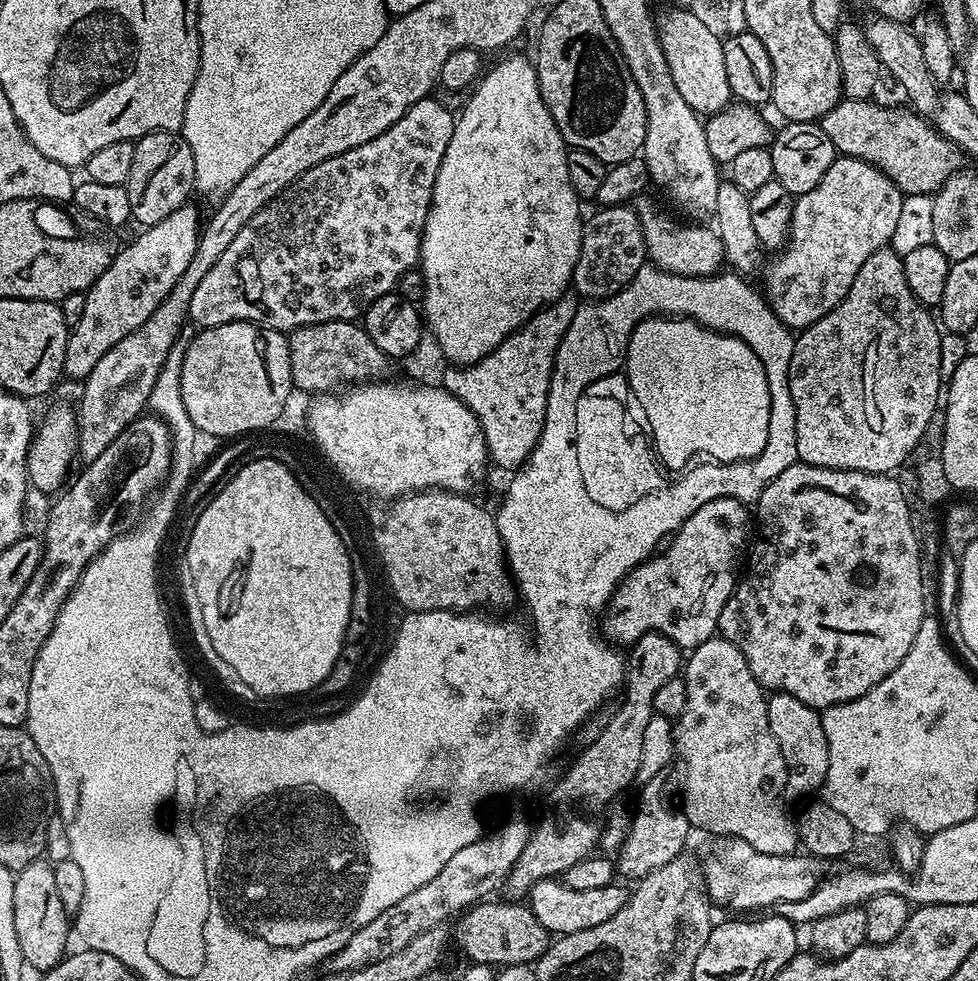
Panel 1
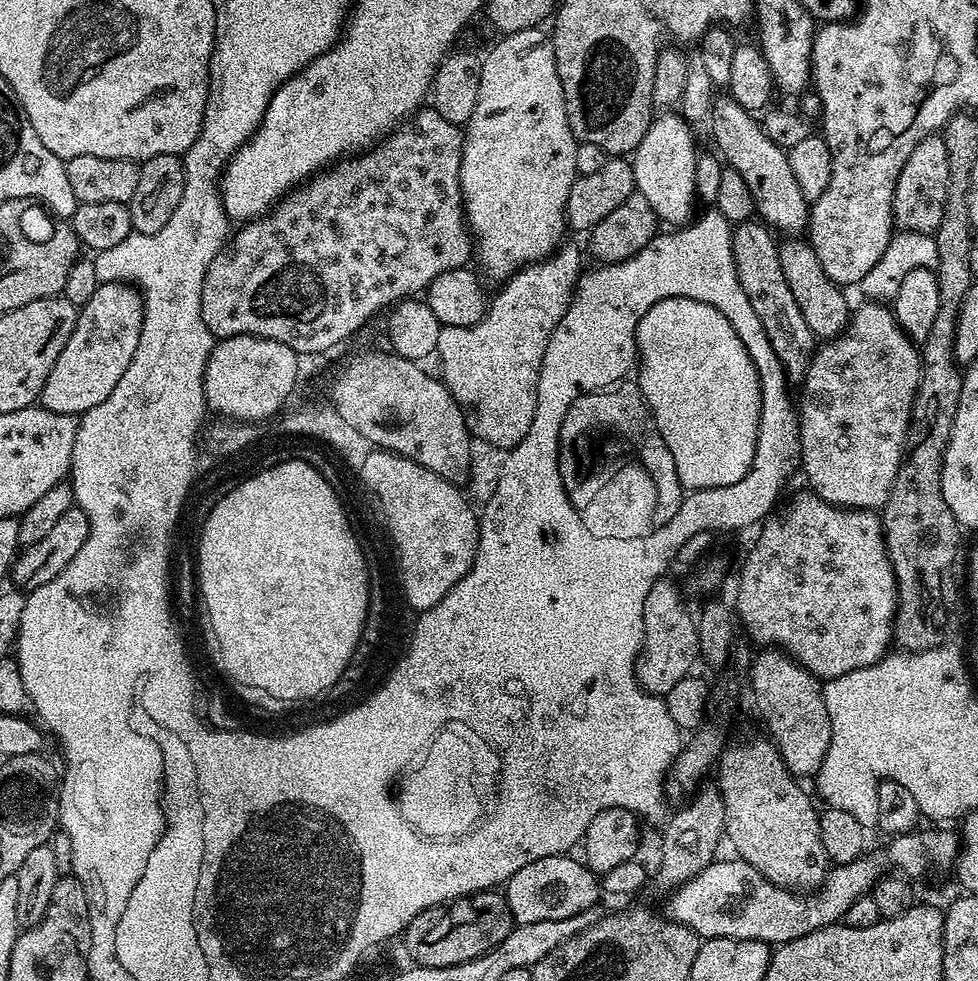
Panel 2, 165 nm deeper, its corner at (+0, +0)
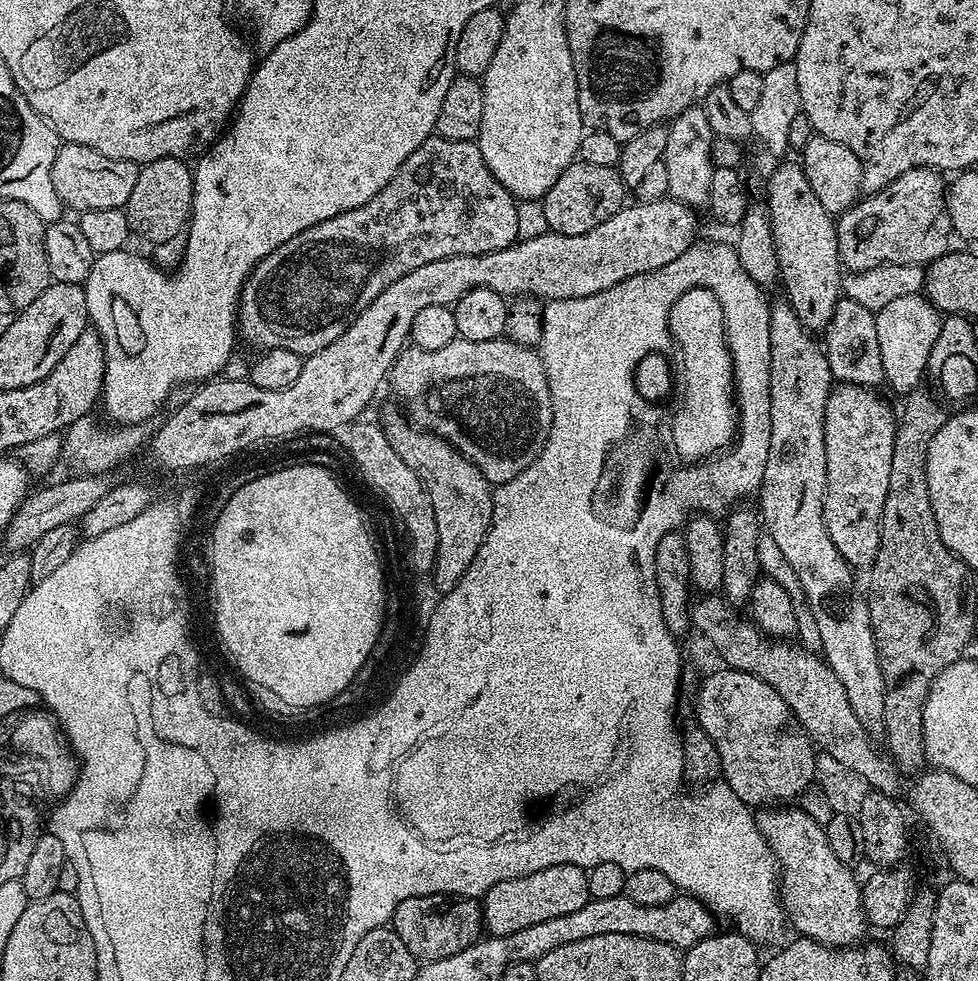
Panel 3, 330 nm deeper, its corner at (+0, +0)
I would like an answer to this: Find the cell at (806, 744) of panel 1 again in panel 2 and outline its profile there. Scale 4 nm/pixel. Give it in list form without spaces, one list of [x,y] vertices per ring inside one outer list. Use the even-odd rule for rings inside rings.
[[[779,650],[757,651],[752,657],[751,672],[756,712],[764,719],[767,735],[780,751],[788,771],[793,774],[819,772],[820,763],[830,746],[830,714],[826,714],[821,681],[788,653]]]

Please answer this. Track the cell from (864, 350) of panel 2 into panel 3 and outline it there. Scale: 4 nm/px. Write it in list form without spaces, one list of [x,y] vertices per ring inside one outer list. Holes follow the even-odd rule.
[[[840,384],[828,393],[824,415],[826,438],[826,494],[824,495],[824,521],[830,534],[830,542],[842,554],[849,568],[871,569],[878,554],[882,506],[886,506],[886,494],[890,490],[890,466],[894,454],[896,421],[894,408],[880,397],[876,390],[860,388],[856,384]]]

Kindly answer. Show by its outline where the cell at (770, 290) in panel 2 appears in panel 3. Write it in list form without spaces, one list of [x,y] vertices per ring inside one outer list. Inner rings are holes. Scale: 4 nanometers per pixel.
[[[787,302],[773,303],[770,314],[770,450],[766,454],[766,470],[758,493],[758,511],[766,536],[772,539],[774,547],[780,551],[782,559],[788,563],[790,571],[796,575],[804,596],[808,599],[808,608],[812,611],[812,620],[816,623],[816,632],[820,635],[820,648],[824,663],[838,674],[850,699],[855,718],[866,730],[872,744],[885,745],[887,738],[884,720],[884,678],[874,642],[874,630],[870,622],[868,601],[852,589],[853,569],[849,568],[842,554],[830,542],[830,534],[824,521],[824,495],[826,494],[826,438],[824,437],[824,415],[828,393],[834,387],[832,371],[823,347],[817,337],[802,326],[798,314],[794,314]]]

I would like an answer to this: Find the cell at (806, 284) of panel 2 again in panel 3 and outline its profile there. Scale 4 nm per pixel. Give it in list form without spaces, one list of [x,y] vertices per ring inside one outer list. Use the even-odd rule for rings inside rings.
[[[841,298],[836,303],[828,327],[822,333],[824,356],[832,371],[833,381],[856,384],[860,388],[876,390],[884,384],[882,350],[878,350],[878,326],[873,312],[858,302]]]

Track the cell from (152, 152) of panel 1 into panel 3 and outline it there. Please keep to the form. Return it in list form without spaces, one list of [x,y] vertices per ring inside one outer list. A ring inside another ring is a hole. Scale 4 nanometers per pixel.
[[[167,156],[140,168],[138,182],[134,182],[134,191],[130,193],[126,205],[128,225],[132,228],[133,237],[141,236],[149,240],[149,245],[155,246],[181,235],[187,229],[192,215],[194,182],[192,168],[186,165],[184,160]]]

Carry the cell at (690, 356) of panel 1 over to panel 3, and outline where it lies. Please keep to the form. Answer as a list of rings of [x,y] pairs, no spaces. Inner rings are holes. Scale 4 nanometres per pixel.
[[[697,286],[682,292],[671,307],[668,329],[669,335],[680,344],[683,380],[680,394],[685,399],[684,410],[676,420],[676,442],[680,452],[690,458],[700,454],[710,458],[725,451],[735,441],[739,429],[739,411],[735,406],[735,380],[732,374],[732,356],[729,354],[725,334],[723,301],[713,289]]]

